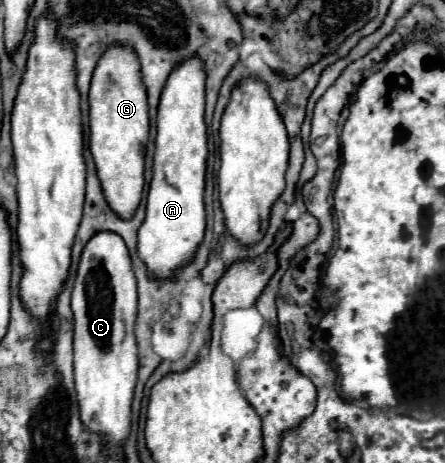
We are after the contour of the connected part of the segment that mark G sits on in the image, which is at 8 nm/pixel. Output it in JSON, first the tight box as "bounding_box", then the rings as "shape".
{"bounding_box":[89,46,149,220],"shape":[[[109,46],[93,74],[89,92],[89,150],[107,206],[121,218],[131,220],[143,196],[145,148],[149,140],[147,92],[141,82],[139,58],[129,46]]]}

